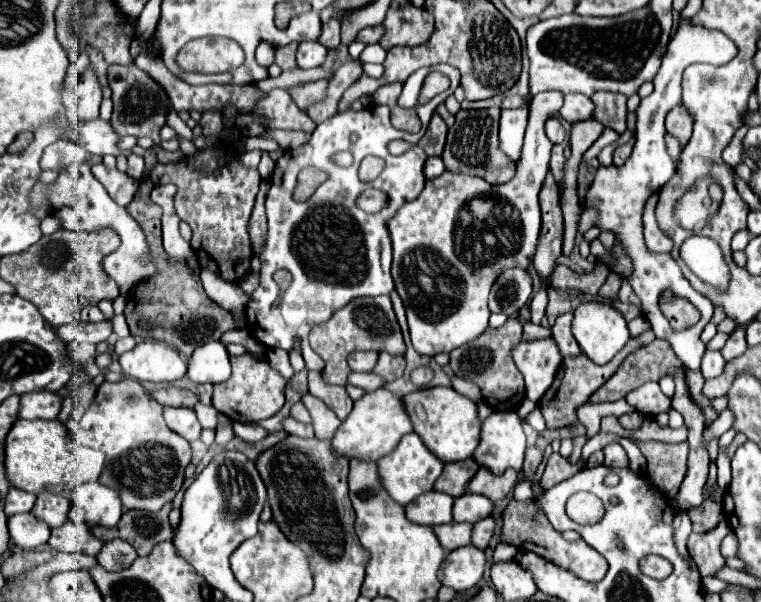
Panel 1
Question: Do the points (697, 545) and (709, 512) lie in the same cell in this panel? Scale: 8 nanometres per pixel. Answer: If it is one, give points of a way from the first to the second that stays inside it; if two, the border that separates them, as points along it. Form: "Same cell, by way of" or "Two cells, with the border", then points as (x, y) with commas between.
Two cells, with the border (693, 532), (696, 532), (697, 534), (708, 534), (710, 531), (716, 530), (716, 527), (720, 524), (720, 521), (722, 521), (722, 519), (725, 518)

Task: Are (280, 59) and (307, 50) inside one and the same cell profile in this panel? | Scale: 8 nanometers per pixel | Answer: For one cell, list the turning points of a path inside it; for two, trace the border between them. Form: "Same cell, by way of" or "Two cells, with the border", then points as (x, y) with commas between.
Two cells, with the border (297, 44), (297, 53), (295, 56), (297, 67)

